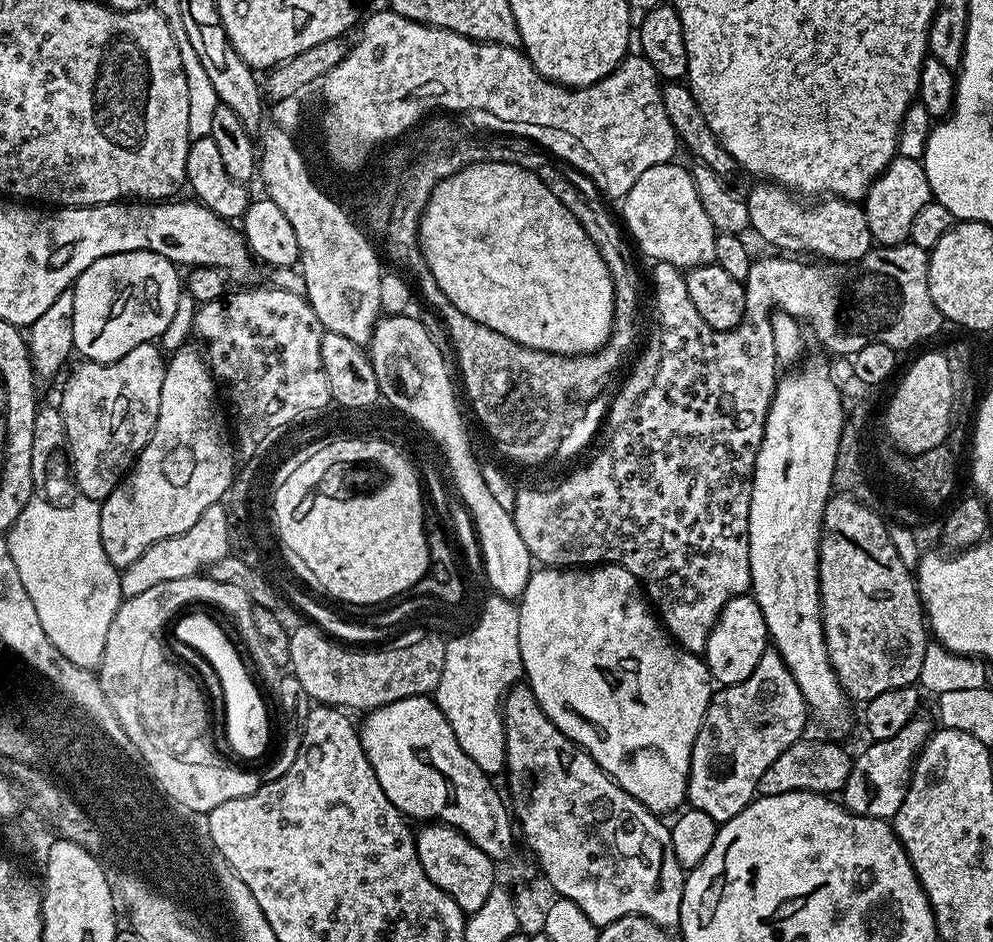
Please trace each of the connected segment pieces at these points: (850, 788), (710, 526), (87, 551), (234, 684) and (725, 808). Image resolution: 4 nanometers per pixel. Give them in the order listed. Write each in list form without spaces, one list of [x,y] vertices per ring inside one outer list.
[[[918,714],[910,723],[902,726],[902,730],[894,734],[894,738],[872,740],[869,748],[861,756],[857,755],[853,759],[850,778],[846,778],[842,789],[844,807],[859,816],[891,821],[898,814],[906,798],[916,757],[924,749],[924,743],[928,741],[933,731],[934,725],[924,717],[924,714]]]
[[[905,242],[903,244],[890,244],[887,246],[873,246],[872,249],[855,263],[851,264],[837,264],[835,262],[812,262],[816,264],[803,264],[800,258],[789,258],[784,254],[772,254],[776,256],[764,256],[761,258],[753,259],[750,266],[750,274],[748,279],[743,281],[744,297],[746,298],[746,306],[744,307],[744,317],[742,322],[738,326],[734,326],[729,332],[719,332],[710,327],[710,325],[704,321],[702,314],[698,314],[698,310],[694,310],[694,302],[690,302],[690,294],[688,293],[688,281],[685,273],[681,269],[675,268],[670,262],[656,262],[651,265],[652,267],[652,288],[656,291],[656,316],[660,319],[660,333],[656,336],[656,341],[653,344],[648,344],[644,348],[644,353],[637,358],[632,364],[632,369],[628,372],[628,377],[620,384],[620,389],[616,392],[616,397],[610,400],[607,405],[606,415],[606,430],[608,428],[608,437],[604,440],[604,445],[600,448],[600,453],[589,462],[585,468],[576,468],[568,477],[565,478],[561,484],[556,484],[553,488],[523,488],[521,487],[516,493],[516,501],[511,508],[512,517],[514,522],[518,526],[518,534],[522,534],[522,542],[526,542],[526,550],[530,550],[533,561],[540,566],[551,566],[554,568],[571,568],[573,566],[603,566],[605,564],[620,564],[626,570],[630,570],[630,574],[634,574],[637,580],[640,581],[643,591],[646,593],[647,599],[654,605],[655,611],[658,613],[658,619],[661,624],[664,625],[669,636],[676,641],[680,647],[687,650],[687,652],[695,652],[697,654],[703,653],[710,634],[712,633],[712,627],[716,625],[716,620],[720,616],[720,612],[726,606],[726,602],[730,602],[736,596],[745,595],[751,589],[752,575],[750,574],[750,554],[748,553],[748,519],[750,518],[750,502],[752,501],[752,475],[754,474],[754,466],[756,465],[756,459],[758,458],[758,450],[762,446],[762,438],[764,437],[764,417],[768,415],[770,410],[770,402],[772,401],[772,394],[774,391],[774,375],[772,376],[772,364],[774,365],[774,355],[771,340],[771,322],[769,316],[773,312],[773,309],[780,309],[785,311],[786,314],[790,314],[794,319],[799,322],[803,322],[807,327],[812,327],[812,332],[829,348],[832,352],[837,352],[838,355],[844,356],[844,358],[851,357],[853,352],[857,352],[862,346],[866,346],[870,342],[877,340],[882,342],[886,346],[897,350],[903,350],[903,348],[912,348],[915,344],[920,344],[923,340],[928,340],[936,331],[939,330],[940,324],[942,325],[942,317],[938,306],[934,306],[934,298],[930,298],[930,286],[928,285],[928,257],[929,253],[925,249],[914,246],[911,242]]]
[[[33,496],[6,532],[14,566],[18,566],[18,578],[22,578],[22,586],[26,586],[30,602],[34,602],[34,610],[38,610],[46,638],[50,638],[50,642],[54,642],[74,666],[89,670],[99,669],[106,650],[106,633],[110,631],[110,622],[114,622],[114,614],[122,603],[120,572],[110,558],[106,558],[106,550],[102,550],[100,505],[97,500],[81,496],[75,497],[68,505],[53,503],[44,496]]]
[[[184,614],[174,623],[173,628],[178,630],[180,639],[194,650],[208,655],[222,678],[222,692],[224,702],[224,728],[227,734],[227,747],[246,759],[254,760],[260,757],[270,742],[270,720],[266,704],[254,684],[243,660],[240,658],[235,646],[222,630],[221,626],[206,614]]]
[[[769,646],[765,648],[758,665],[742,681],[732,682],[713,691],[706,718],[695,738],[691,752],[691,773],[688,776],[687,801],[691,807],[702,810],[718,823],[729,821],[741,812],[757,793],[758,780],[778,755],[804,735],[810,709],[801,688],[786,666],[785,660]]]

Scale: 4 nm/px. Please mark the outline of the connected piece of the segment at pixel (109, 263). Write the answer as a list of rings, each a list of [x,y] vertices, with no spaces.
[[[119,252],[106,258],[98,258],[76,279],[71,287],[74,294],[74,342],[73,349],[81,352],[85,361],[109,364],[122,354],[130,354],[134,346],[142,346],[159,341],[160,335],[172,324],[176,311],[180,308],[182,296],[182,276],[177,265],[153,252]]]

